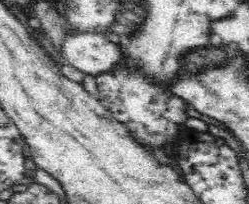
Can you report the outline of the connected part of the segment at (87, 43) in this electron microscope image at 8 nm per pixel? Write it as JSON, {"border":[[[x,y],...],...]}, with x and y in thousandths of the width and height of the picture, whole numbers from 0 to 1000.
{"border":[[[269,142],[261,162],[261,201],[253,201],[253,279],[285,324],[309,328],[309,348],[337,363],[398,363],[414,343],[446,333],[482,279],[482,250],[466,240],[462,216],[414,167],[378,162],[373,147],[325,147],[317,157],[349,157],[349,172],[285,172],[285,152]]]}

